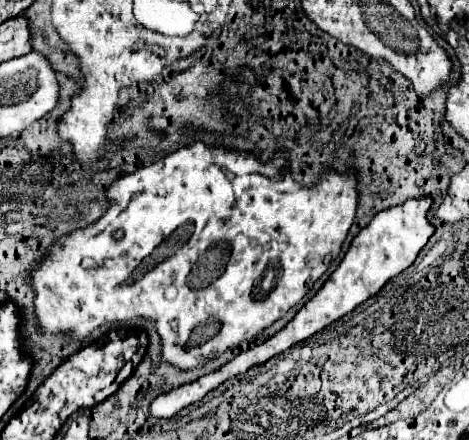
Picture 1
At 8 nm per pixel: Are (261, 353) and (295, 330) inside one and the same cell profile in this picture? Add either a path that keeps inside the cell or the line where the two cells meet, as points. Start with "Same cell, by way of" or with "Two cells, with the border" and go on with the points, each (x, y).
Same cell, by way of (277, 343)

